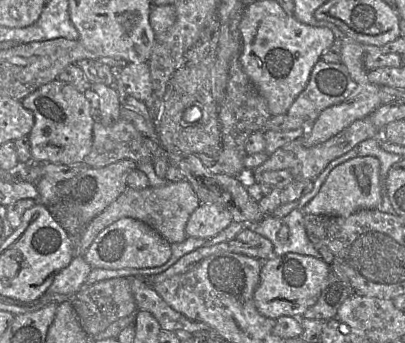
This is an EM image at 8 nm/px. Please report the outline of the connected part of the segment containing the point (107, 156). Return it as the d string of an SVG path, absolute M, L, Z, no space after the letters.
M123 118L110 126L96 119L91 149L83 162L89 167L101 168L122 159L131 159L136 163L152 162L152 154L144 143L142 133Z

